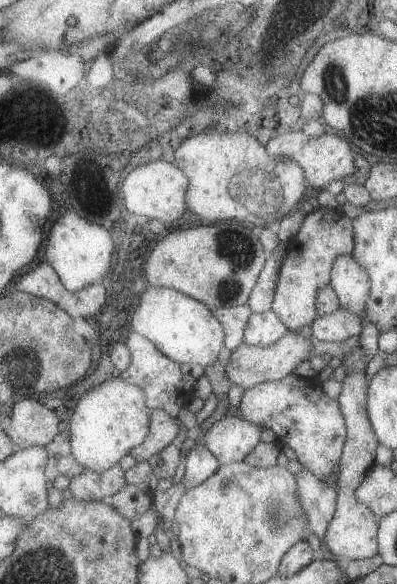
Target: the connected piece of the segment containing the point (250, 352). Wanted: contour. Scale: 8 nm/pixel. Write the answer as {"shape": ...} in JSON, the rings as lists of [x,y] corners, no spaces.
{"shape":[[[291,331],[288,336],[285,336],[280,342],[269,347],[261,347],[244,343],[240,348],[228,354],[228,374],[234,385],[242,388],[251,389],[259,384],[264,384],[270,381],[277,381],[291,375],[295,370],[306,362],[312,352],[312,342],[304,336],[298,336],[296,331]]]}

